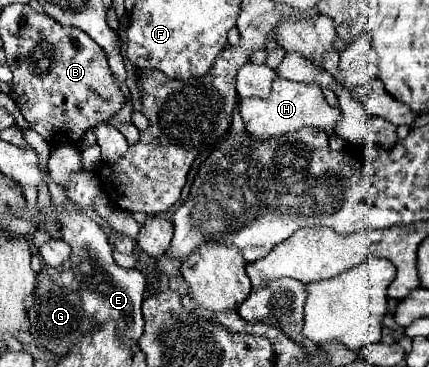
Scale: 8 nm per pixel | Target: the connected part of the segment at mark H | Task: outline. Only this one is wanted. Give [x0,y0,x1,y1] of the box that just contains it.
[240,79,341,139]

